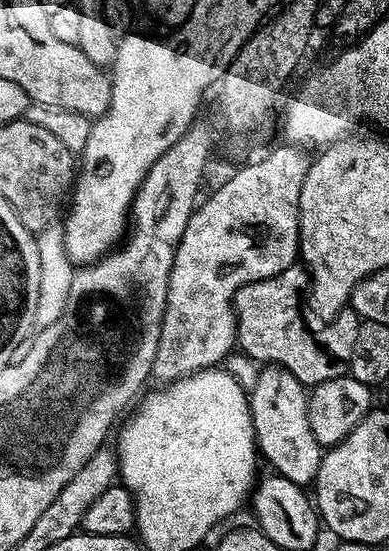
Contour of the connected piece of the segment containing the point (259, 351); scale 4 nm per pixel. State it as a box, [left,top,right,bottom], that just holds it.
[234,262,360,386]

